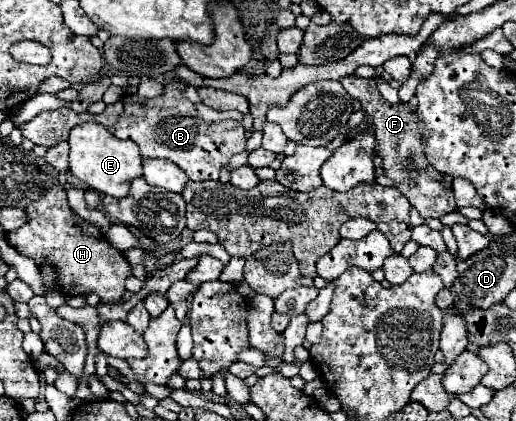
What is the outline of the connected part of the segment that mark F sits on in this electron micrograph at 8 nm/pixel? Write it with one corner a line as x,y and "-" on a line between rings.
344,76
342,82
344,90
362,104
364,120
348,132
348,140
352,136
358,136
362,128
374,128
374,138
378,140
376,154
382,156
382,168
384,174
394,182
394,186
408,198
408,202
420,212
422,218
442,218
448,212
456,210
456,200
452,192
452,178
438,172
430,162
426,160
426,152
422,152
422,124
418,120
416,108
412,108
406,102
390,104
382,98
382,94
376,88
374,78
356,78
356,76

